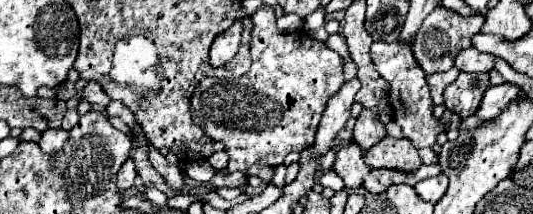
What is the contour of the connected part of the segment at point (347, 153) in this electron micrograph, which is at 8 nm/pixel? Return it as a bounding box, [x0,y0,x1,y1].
[334,143,370,189]

